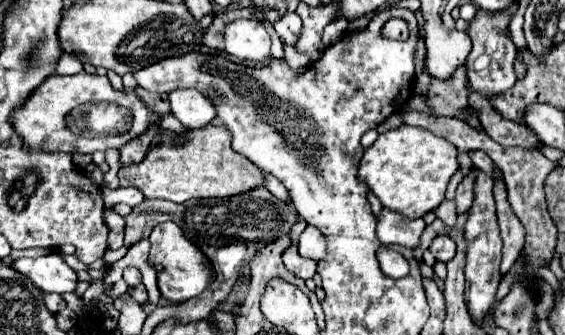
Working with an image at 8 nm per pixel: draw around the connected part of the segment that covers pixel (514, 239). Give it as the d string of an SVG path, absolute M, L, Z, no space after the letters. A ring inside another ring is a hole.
M502 178L494 180L494 200L496 200L496 208L498 208L498 224L500 224L500 236L504 242L502 248L502 274L506 274L516 256L520 254L522 246L524 246L524 226L520 224L520 220L516 218L516 214L512 212L510 204L508 204L508 196L506 196L506 184Z

